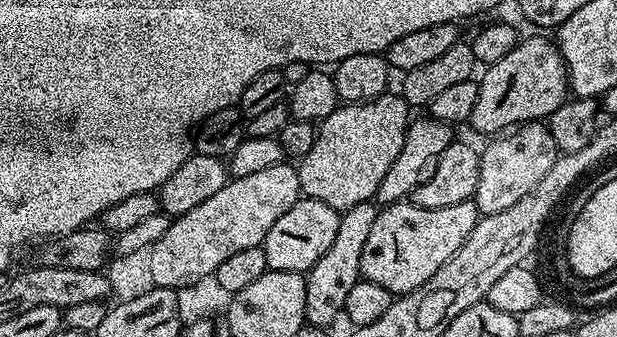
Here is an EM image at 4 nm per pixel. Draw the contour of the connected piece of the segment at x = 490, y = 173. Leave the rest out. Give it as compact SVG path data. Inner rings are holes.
M543 121L530 122L517 126L503 136L496 136L485 150L479 151L480 171L478 172L478 188L476 189L476 209L481 215L502 212L510 208L510 204L518 204L530 188L550 172L555 164L558 151L554 144L554 136L550 136L547 125Z

